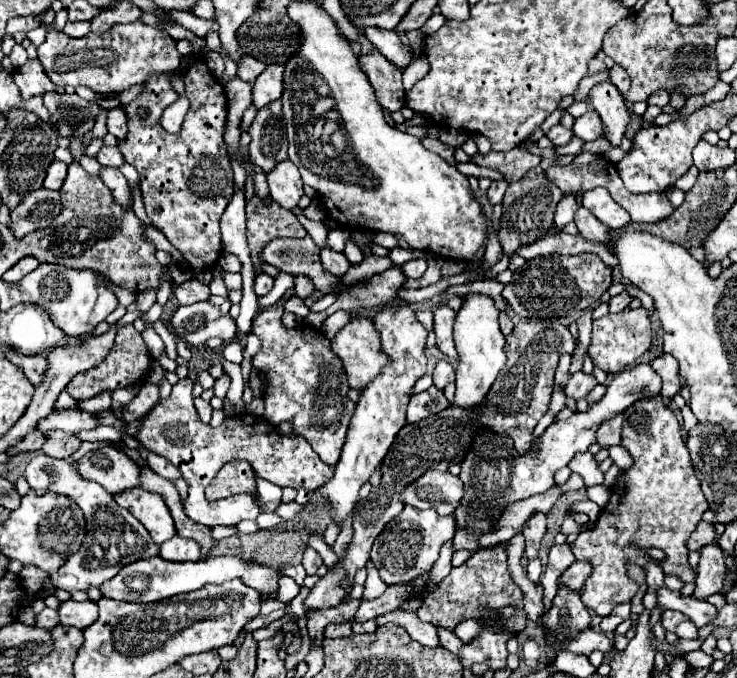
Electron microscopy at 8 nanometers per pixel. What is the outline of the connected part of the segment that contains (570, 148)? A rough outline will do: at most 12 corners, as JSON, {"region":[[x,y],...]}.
{"region":[[572,136],[568,146],[554,148],[556,154],[580,154],[584,142]]}

